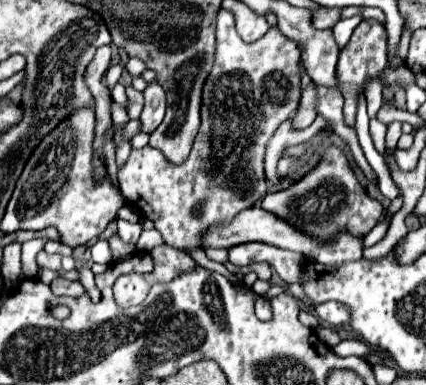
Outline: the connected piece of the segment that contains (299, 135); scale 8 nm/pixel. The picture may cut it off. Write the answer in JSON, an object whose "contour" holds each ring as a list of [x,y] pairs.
{"contour":[[[316,117],[316,121],[306,129],[294,129],[292,121],[286,121],[286,127],[274,133],[274,137],[270,139],[270,145],[266,149],[266,177],[268,177],[268,181],[272,185],[282,183],[282,177],[278,175],[278,161],[288,147],[306,143],[322,131],[332,131],[332,123],[326,121],[324,117]]]}

